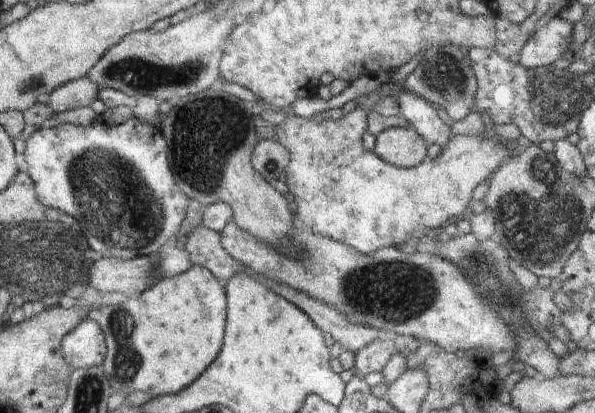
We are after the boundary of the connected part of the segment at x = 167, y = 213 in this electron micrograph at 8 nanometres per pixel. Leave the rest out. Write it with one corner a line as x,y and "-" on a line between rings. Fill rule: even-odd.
135,117
117,126
107,125
100,120
87,126
50,123
25,141
22,164
34,179
39,203
46,207
59,207
75,217
89,239
91,249
100,256
117,259
149,257
156,254
166,241
176,238
187,214
189,199
175,183
167,161
168,144
159,127
143,123

